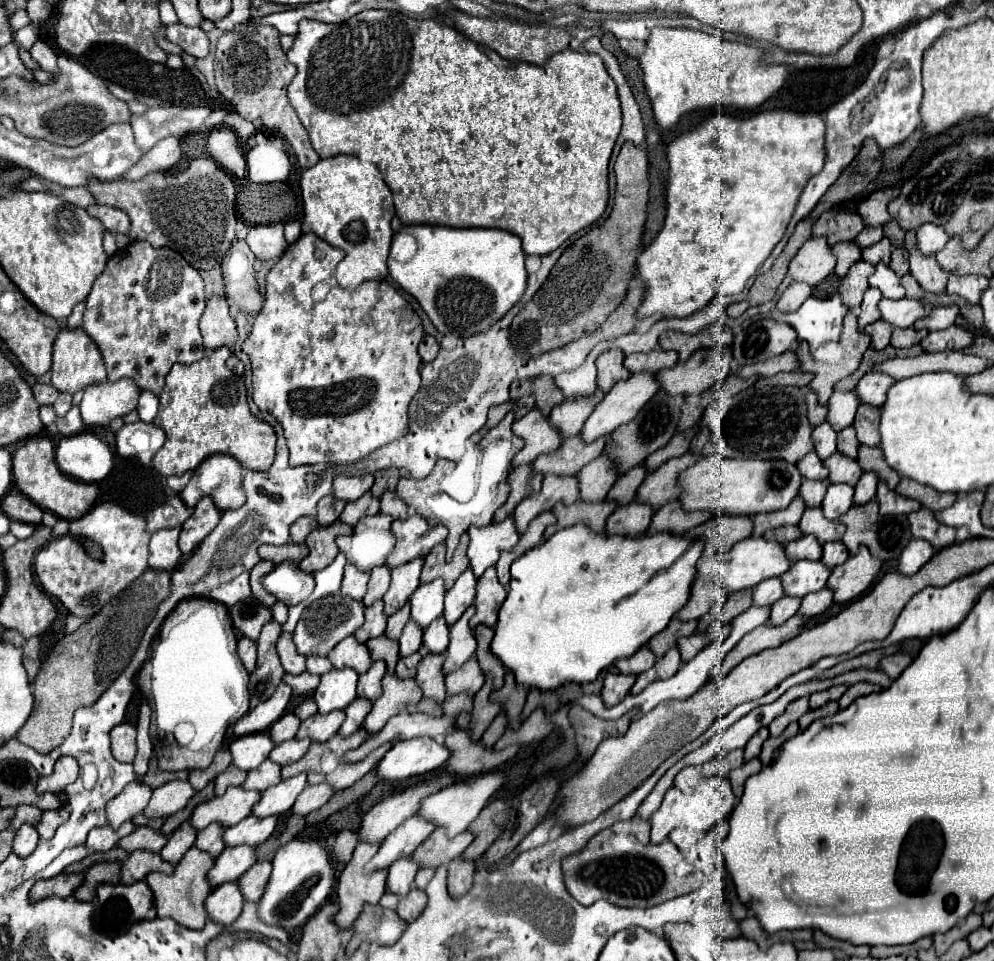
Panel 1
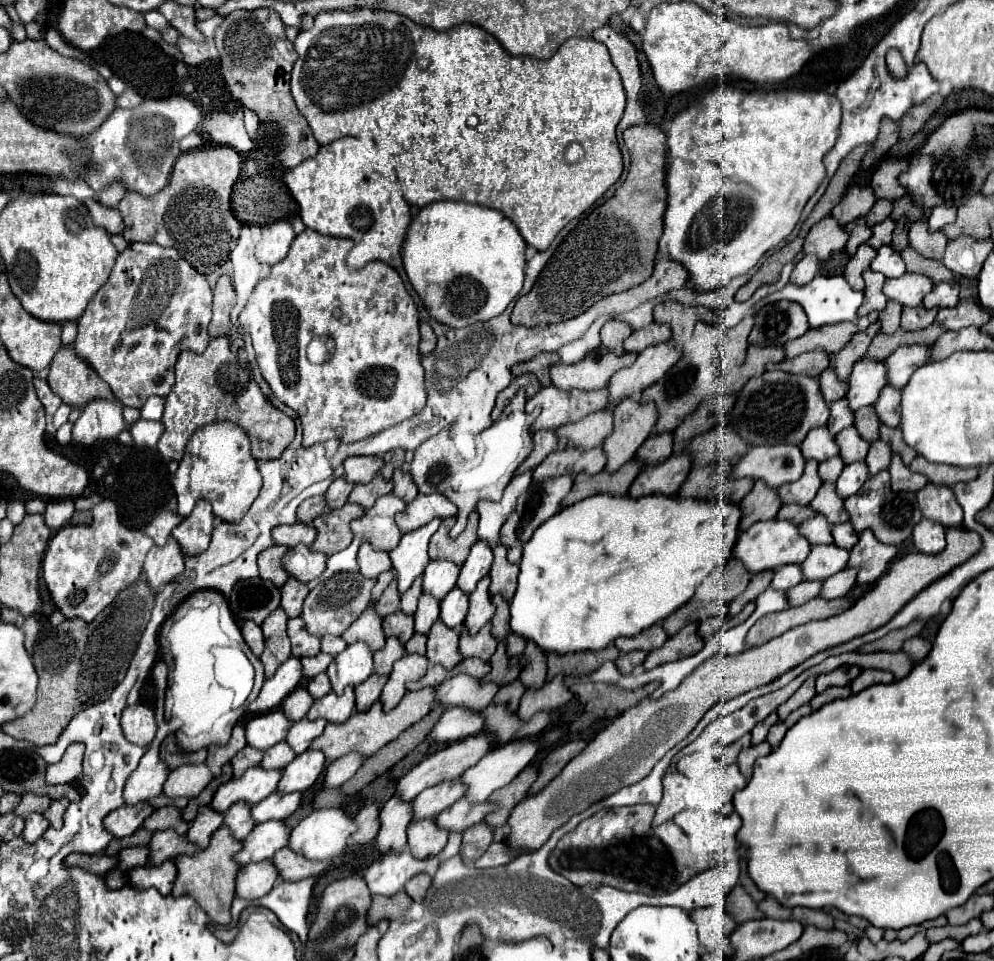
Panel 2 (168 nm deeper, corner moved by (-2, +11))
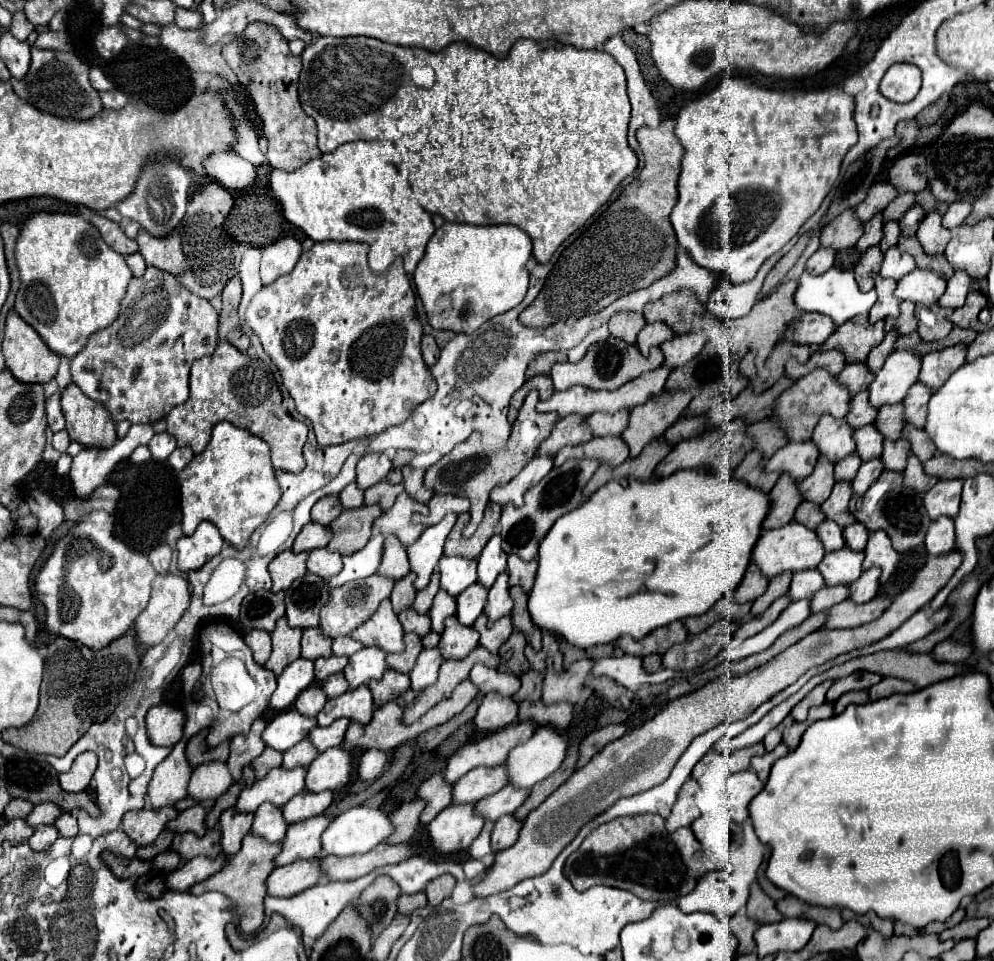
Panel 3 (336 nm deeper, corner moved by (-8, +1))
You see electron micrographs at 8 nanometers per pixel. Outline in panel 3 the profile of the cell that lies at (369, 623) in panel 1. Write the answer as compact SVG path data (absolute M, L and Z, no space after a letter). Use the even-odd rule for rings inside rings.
M409 573L407 577L399 579L393 587L393 593L391 593L391 603L393 603L393 611L399 613L399 611L407 611L411 609L413 601L415 601L415 587L413 587L413 581L415 581L415 575Z

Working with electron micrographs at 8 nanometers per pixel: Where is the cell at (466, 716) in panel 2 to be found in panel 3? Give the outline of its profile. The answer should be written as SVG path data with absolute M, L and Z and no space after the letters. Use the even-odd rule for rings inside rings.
M489 693L479 705L477 715L473 717L473 725L477 731L499 731L511 725L515 719L517 719L517 703L509 697Z

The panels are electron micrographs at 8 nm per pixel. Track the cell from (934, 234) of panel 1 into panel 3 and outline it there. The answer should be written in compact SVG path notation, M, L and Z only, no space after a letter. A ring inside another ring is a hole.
M957 201L957 203L951 203L945 217L943 217L943 227L947 229L955 229L959 225L963 225L963 221L967 219L967 215L971 213L971 205L969 203L963 203L963 201Z

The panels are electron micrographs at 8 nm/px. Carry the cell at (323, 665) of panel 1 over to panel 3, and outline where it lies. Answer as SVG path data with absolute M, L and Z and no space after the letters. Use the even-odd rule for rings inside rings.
M351 637L333 639L333 655L337 657L351 657L359 649L363 649L363 645L359 641L353 641Z

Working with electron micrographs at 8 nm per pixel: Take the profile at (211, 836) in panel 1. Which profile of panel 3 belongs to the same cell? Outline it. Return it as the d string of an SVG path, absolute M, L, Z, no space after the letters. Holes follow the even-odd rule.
M271 803L259 805L251 825L251 833L259 835L261 839L267 839L269 843L279 843L285 837L285 829L287 829L287 823L283 821L279 807Z

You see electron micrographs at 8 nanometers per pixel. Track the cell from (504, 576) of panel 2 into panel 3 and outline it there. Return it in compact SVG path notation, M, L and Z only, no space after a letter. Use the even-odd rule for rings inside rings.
M509 555L507 561L507 575L509 575L509 587L519 585L525 593L531 591L533 579L537 571L537 561L521 561L517 555Z

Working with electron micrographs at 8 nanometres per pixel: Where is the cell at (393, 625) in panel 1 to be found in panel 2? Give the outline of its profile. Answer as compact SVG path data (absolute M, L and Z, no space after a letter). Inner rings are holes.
M417 577L417 579L413 581L413 585L409 587L409 591L401 595L401 611L403 611L403 613L409 613L409 615L415 613L415 609L417 609L417 601L419 601L419 595L423 593L423 589L421 589L421 581L423 581L423 579Z

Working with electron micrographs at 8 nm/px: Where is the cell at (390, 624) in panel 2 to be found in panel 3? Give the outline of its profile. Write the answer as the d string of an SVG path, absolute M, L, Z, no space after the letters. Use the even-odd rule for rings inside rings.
M413 609L401 611L399 613L399 621L401 621L405 633L417 633L419 637L425 637L431 631L431 619L429 619L429 615L419 615Z

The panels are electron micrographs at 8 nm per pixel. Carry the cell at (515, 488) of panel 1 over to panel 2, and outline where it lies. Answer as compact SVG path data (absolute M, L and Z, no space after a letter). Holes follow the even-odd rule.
M537 431L537 433L533 435L533 441L535 441L533 453L529 453L529 457L519 465L517 473L535 469L549 453L553 453L555 449L559 449L559 437L557 437L555 431Z

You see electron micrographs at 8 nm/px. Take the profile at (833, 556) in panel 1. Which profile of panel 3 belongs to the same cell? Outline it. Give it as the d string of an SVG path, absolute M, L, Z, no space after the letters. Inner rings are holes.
M853 523L843 529L843 537L845 537L845 545L851 551L863 551L869 539L869 531L861 523Z

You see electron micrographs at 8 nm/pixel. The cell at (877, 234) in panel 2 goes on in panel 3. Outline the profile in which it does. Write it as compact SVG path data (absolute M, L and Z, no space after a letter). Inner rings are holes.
M897 221L885 223L885 227L883 227L883 239L879 243L879 249L885 253L889 247L897 245L897 239L899 239L899 223Z

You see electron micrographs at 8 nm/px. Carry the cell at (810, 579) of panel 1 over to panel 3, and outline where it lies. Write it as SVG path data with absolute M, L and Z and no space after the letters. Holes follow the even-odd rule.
M847 547L827 553L819 563L819 573L825 579L825 585L849 585L861 575L863 553L855 553Z

